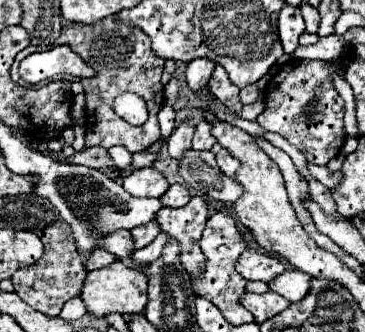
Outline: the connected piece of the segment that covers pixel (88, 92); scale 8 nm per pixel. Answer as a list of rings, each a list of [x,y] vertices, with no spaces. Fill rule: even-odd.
[[[117,16],[105,18],[101,22],[95,22],[91,26],[87,24],[69,24],[61,30],[59,44],[67,44],[75,54],[83,58],[85,64],[89,64],[95,70],[95,76],[89,80],[83,80],[85,88],[85,148],[91,146],[125,146],[129,152],[143,152],[151,144],[155,144],[161,138],[159,132],[159,122],[157,122],[157,112],[163,106],[163,84],[161,84],[161,74],[165,60],[161,56],[155,56],[151,50],[151,40],[149,36],[131,26],[119,22]],[[123,92],[135,92],[139,94],[147,106],[149,106],[149,120],[143,126],[131,126],[123,118],[119,118],[111,104],[115,96]]]

